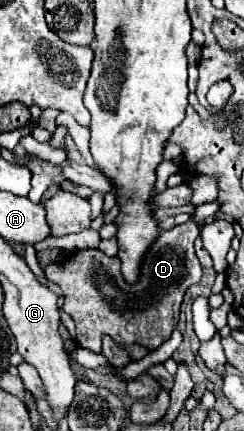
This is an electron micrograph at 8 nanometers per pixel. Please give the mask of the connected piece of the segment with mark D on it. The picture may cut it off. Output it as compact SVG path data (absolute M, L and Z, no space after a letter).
M193 219L173 229L159 231L159 237L143 257L139 279L133 285L121 275L121 259L107 257L99 249L75 251L65 263L47 265L47 279L57 283L65 295L63 311L75 321L77 343L89 351L101 353L103 335L113 337L117 343L139 343L149 349L157 349L167 341L177 325L185 291L201 279L201 263L193 249L199 231L201 227L197 227Z

